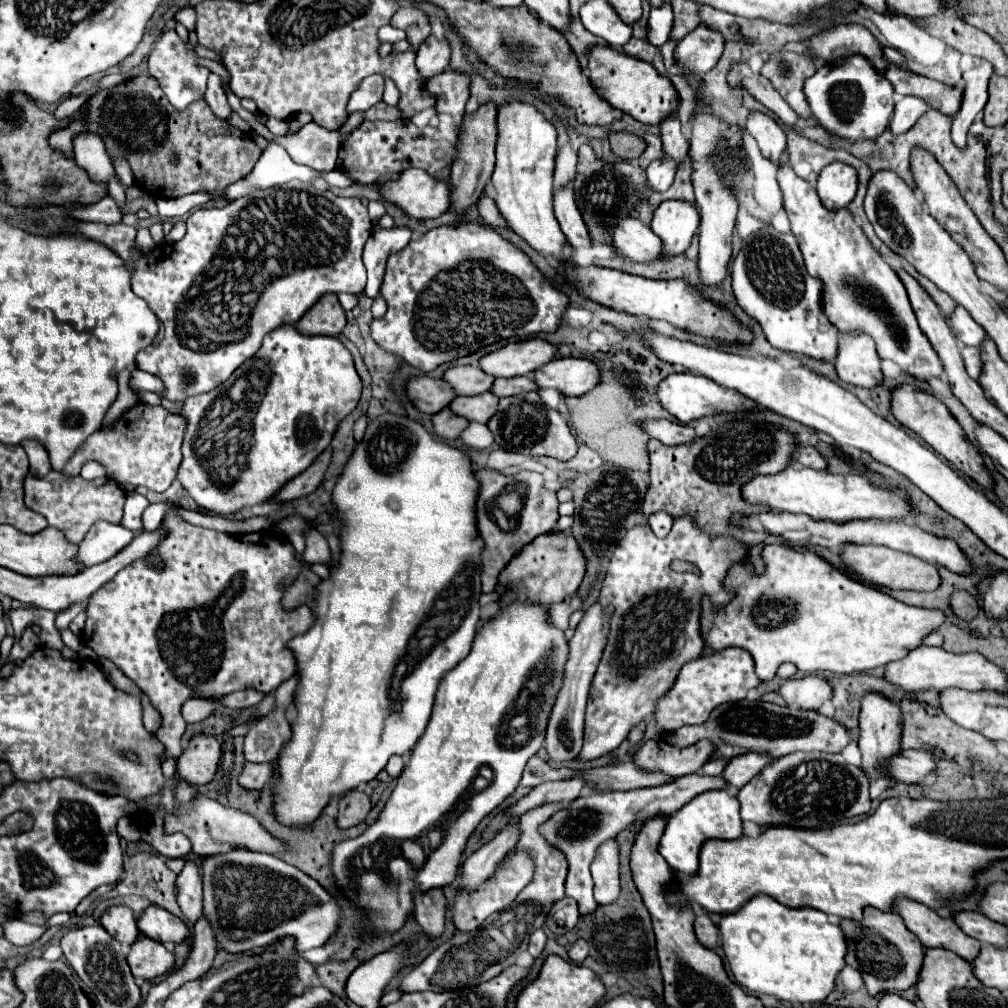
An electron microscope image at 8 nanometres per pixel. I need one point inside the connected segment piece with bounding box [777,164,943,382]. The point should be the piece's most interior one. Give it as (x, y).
(861, 293)

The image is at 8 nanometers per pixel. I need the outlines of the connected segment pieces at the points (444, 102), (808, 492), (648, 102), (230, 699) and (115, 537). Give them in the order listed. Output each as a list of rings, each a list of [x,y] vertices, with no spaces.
[[[447,68],[441,76],[433,76],[425,84],[425,92],[437,98],[437,114],[449,114],[457,126],[463,122],[465,102],[469,98],[469,78]]]
[[[787,466],[777,474],[757,474],[741,486],[741,496],[751,506],[767,506],[773,512],[807,514],[813,520],[847,522],[855,518],[899,520],[907,516],[909,506],[901,492],[879,490],[861,474],[827,474],[823,470]]]
[[[595,46],[589,52],[589,80],[597,88],[597,92],[613,106],[627,114],[631,114],[635,120],[657,126],[665,118],[677,112],[679,94],[673,88],[671,80],[667,76],[661,76],[653,64],[627,56],[623,52],[613,50],[611,46]]]
[[[245,690],[245,692],[235,692],[235,694],[229,694],[229,696],[223,696],[221,704],[223,706],[229,706],[229,708],[249,708],[253,704],[259,704],[267,694],[259,692],[259,690]]]
[[[97,522],[85,536],[85,540],[79,544],[75,562],[81,568],[91,568],[95,564],[107,562],[113,558],[119,550],[123,550],[133,540],[133,532],[125,530],[119,524],[109,522]]]

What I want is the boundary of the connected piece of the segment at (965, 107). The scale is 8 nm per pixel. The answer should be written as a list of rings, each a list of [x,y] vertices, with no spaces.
[[[975,58],[975,66],[969,72],[963,74],[967,84],[965,84],[965,90],[963,90],[961,108],[953,116],[953,128],[951,128],[953,144],[959,150],[967,148],[967,130],[985,106],[985,78],[989,82],[991,74],[993,74],[993,66],[987,60],[981,60],[981,58]]]

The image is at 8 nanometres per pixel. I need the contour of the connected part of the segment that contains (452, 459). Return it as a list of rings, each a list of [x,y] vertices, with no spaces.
[[[383,414],[379,416],[373,424],[367,426],[363,440],[357,444],[355,452],[349,456],[341,480],[333,488],[333,504],[337,506],[341,520],[343,520],[343,530],[341,530],[341,560],[337,568],[331,568],[331,576],[327,580],[321,580],[317,586],[317,598],[313,606],[313,614],[317,616],[313,628],[307,634],[295,636],[289,642],[289,648],[295,652],[297,658],[297,670],[301,676],[299,688],[295,692],[295,706],[297,706],[297,718],[293,720],[293,736],[289,744],[281,750],[279,756],[279,774],[281,782],[275,786],[275,798],[277,798],[277,808],[275,814],[283,824],[301,826],[313,822],[321,810],[327,806],[331,794],[343,794],[349,788],[357,788],[363,782],[373,780],[387,764],[387,760],[393,754],[405,754],[409,752],[415,742],[421,738],[425,732],[425,726],[429,722],[435,694],[439,688],[439,682],[443,676],[453,670],[471,650],[471,642],[475,638],[475,630],[479,624],[479,596],[481,596],[481,548],[483,542],[477,538],[475,532],[475,516],[473,516],[473,504],[475,504],[475,494],[477,494],[477,480],[473,478],[469,458],[445,444],[435,440],[421,424],[411,422],[407,416],[397,416],[397,414]]]

